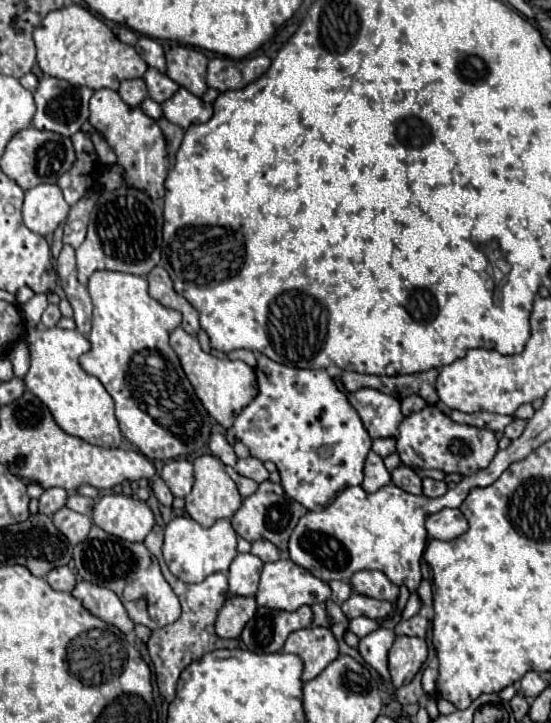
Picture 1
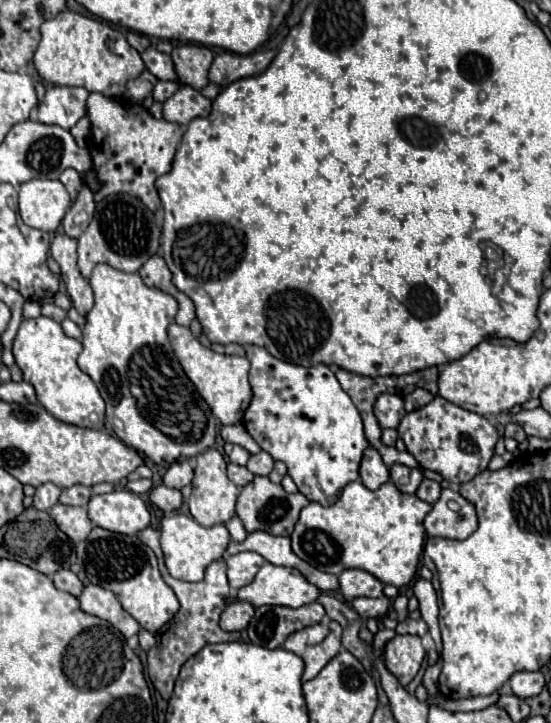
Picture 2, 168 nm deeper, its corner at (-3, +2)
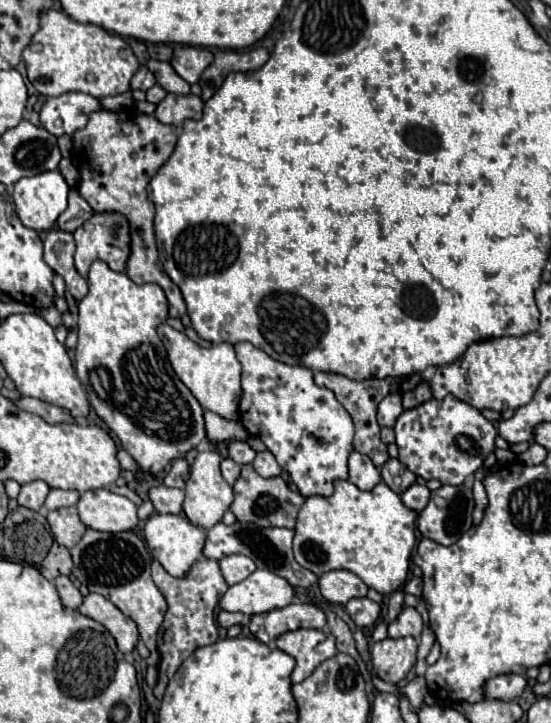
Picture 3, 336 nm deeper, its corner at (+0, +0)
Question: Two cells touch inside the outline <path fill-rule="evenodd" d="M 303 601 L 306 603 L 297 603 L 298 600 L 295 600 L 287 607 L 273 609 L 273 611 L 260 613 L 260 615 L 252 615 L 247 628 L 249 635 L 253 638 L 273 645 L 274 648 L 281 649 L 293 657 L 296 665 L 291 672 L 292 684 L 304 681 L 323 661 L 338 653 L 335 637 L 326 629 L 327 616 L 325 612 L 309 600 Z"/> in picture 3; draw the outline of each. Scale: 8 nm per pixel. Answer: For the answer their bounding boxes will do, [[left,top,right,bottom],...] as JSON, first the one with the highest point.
[[247,600,327,645],[274,629,338,684]]

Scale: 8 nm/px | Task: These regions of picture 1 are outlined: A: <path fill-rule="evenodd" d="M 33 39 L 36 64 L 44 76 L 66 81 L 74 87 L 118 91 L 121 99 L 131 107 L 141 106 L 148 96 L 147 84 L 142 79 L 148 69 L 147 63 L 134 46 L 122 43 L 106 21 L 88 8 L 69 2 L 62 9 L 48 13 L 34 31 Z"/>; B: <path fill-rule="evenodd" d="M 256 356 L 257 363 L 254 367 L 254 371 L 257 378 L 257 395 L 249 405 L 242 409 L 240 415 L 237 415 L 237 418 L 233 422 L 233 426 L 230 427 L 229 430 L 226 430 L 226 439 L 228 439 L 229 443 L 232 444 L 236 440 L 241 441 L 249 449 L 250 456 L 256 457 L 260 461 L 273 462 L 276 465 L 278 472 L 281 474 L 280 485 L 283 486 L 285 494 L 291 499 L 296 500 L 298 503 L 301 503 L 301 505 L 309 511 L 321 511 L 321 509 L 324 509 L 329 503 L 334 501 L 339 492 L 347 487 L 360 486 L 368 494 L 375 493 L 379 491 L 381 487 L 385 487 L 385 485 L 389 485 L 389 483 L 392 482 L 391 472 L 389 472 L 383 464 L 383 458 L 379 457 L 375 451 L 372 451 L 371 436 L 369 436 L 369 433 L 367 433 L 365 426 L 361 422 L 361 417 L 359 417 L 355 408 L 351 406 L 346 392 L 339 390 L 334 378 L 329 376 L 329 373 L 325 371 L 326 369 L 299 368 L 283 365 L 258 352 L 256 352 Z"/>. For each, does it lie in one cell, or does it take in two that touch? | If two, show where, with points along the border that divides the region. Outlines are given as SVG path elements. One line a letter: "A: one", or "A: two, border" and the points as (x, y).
A: two, border (141, 78), (124, 79), (119, 84), (118, 90)
B: two, border (371, 450), (367, 453), (364, 460), (363, 478), (360, 485)

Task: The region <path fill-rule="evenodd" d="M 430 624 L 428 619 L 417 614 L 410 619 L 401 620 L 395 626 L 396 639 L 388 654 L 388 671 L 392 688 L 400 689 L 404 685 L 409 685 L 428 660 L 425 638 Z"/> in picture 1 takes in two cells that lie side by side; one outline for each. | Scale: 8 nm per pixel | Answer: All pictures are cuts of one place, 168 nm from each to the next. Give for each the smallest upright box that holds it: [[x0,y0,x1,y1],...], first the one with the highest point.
[[394,614,430,639],[388,636,428,689]]

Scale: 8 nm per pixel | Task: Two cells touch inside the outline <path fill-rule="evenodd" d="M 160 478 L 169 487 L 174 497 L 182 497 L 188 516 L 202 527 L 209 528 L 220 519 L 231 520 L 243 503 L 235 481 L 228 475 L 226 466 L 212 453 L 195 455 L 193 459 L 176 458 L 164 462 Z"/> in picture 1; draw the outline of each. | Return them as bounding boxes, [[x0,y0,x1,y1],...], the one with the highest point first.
[[184,452,243,528],[160,458,194,497]]

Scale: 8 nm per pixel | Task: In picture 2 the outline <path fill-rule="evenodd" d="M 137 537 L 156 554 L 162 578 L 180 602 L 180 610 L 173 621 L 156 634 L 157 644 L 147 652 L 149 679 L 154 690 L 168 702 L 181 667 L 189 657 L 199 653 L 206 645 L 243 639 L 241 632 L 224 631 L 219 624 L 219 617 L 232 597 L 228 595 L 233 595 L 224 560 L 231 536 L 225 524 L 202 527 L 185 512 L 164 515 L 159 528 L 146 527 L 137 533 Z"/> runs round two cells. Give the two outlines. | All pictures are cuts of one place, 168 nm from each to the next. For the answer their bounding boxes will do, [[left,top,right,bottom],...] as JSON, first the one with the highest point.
[[159,513,231,582],[137,527,243,702]]

